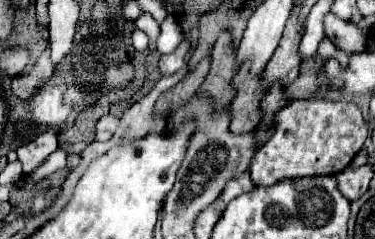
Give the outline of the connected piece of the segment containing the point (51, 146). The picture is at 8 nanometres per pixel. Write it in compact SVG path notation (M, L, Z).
M46 131L40 137L36 137L34 141L30 141L28 145L18 147L18 161L24 167L24 173L28 175L34 167L38 167L48 155L52 155L58 149L58 139L54 131Z

